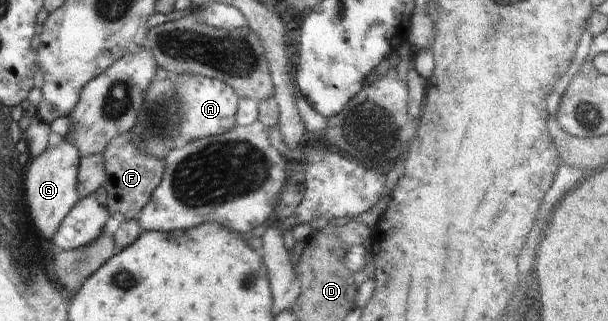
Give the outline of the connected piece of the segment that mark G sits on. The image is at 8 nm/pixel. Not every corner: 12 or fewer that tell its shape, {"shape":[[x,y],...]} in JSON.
{"shape":[[63,137],[26,166],[25,198],[51,243],[78,203],[79,151]]}

